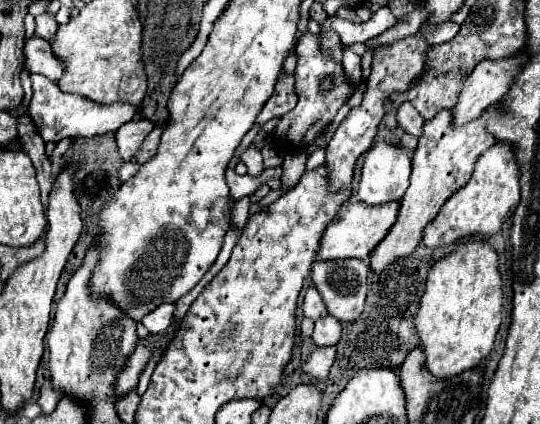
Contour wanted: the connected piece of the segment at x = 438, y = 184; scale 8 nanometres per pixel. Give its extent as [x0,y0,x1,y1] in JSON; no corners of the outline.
[371,102,503,272]

